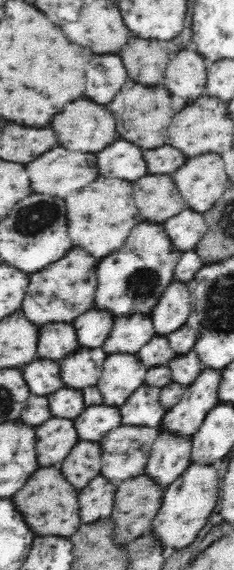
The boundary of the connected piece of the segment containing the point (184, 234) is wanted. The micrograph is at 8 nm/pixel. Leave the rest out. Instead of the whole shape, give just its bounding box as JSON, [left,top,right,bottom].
[164,209,209,253]

